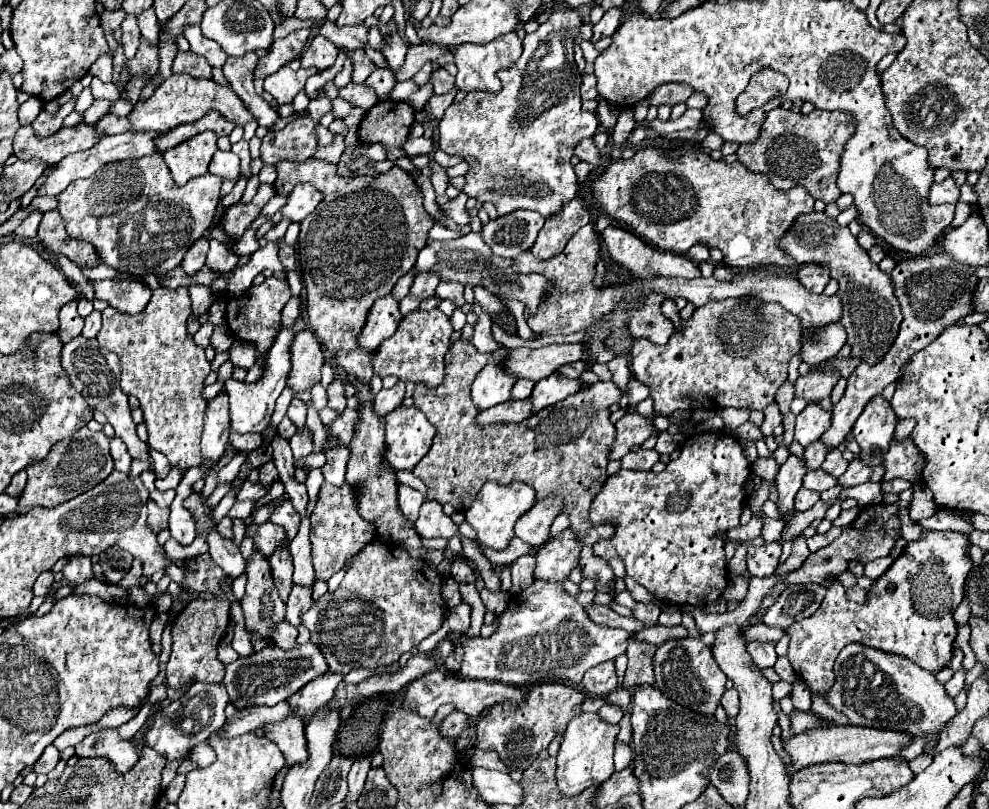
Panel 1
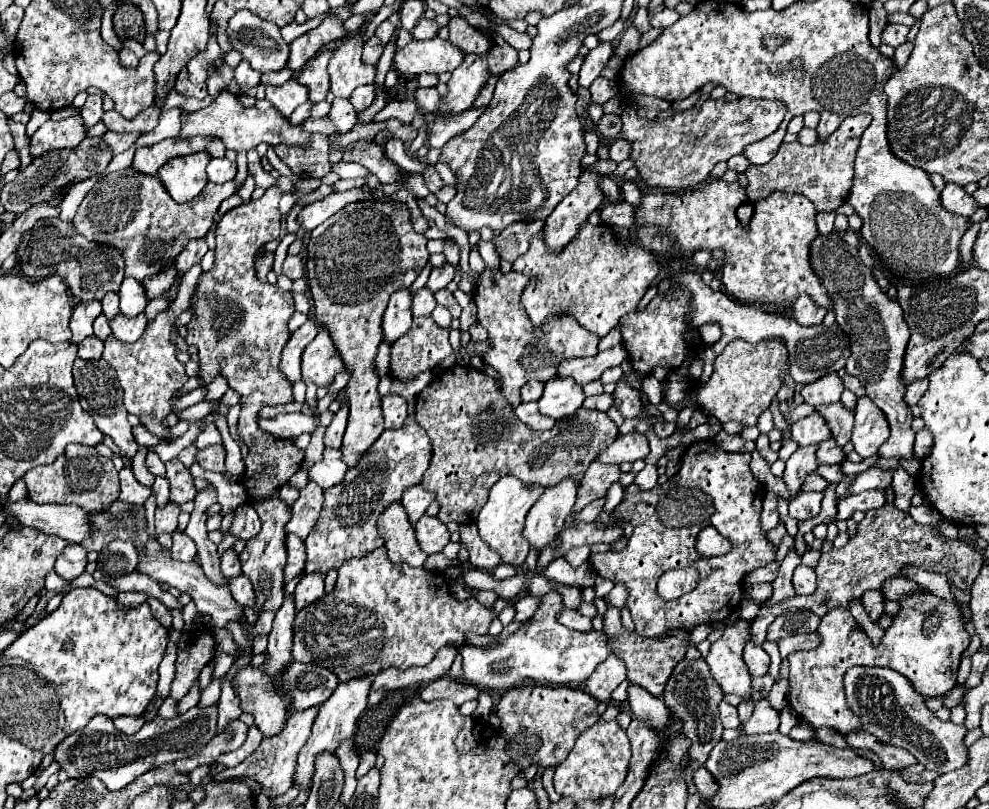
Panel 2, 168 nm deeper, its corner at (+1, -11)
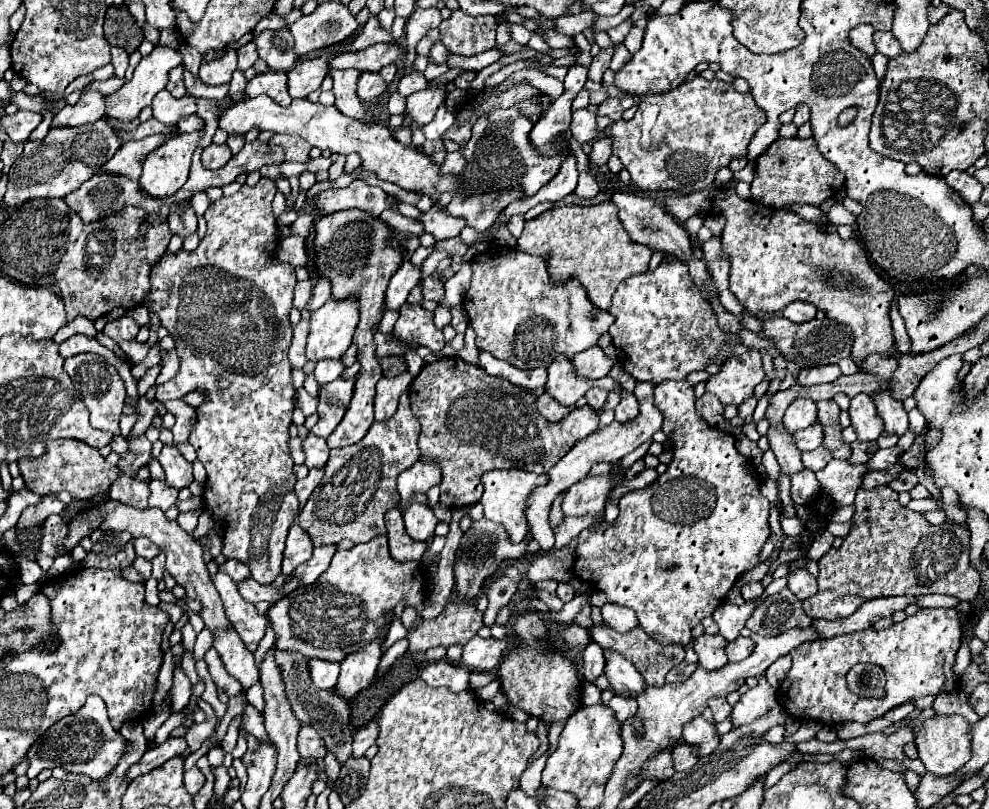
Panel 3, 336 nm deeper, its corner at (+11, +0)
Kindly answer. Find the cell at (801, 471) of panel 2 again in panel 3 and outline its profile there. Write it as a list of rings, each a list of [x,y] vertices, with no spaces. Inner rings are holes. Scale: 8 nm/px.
[[[815,422],[815,424],[811,424],[811,426],[805,428],[805,430],[797,430],[797,432],[793,434],[793,438],[795,438],[797,448],[799,448],[801,452],[815,450],[815,448],[819,448],[821,442],[823,442],[823,426],[821,426],[819,422]]]

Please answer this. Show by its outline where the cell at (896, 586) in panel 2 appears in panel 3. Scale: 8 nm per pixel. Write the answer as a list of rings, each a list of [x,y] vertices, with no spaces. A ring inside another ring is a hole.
[[[931,594],[927,598],[919,598],[919,606],[923,608],[957,608],[959,610],[959,602],[957,598],[951,598],[951,596],[939,596],[939,594]]]

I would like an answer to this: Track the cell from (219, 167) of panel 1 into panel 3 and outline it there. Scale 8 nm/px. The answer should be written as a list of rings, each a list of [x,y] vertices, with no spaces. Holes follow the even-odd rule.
[[[209,144],[207,148],[203,148],[201,160],[211,170],[219,170],[219,168],[223,168],[229,162],[231,156],[233,154],[231,154],[231,150],[229,150],[227,144]]]

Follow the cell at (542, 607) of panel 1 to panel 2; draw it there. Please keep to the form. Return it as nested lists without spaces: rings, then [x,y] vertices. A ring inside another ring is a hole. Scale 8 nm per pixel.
[[[551,591],[541,597],[541,603],[535,609],[533,617],[527,623],[523,623],[521,629],[511,633],[505,641],[487,647],[463,645],[459,649],[459,655],[463,657],[465,683],[497,693],[505,693],[509,689],[525,685],[583,687],[595,671],[595,667],[613,653],[613,639],[605,631],[581,633],[557,623],[557,615],[563,607],[563,597]]]

